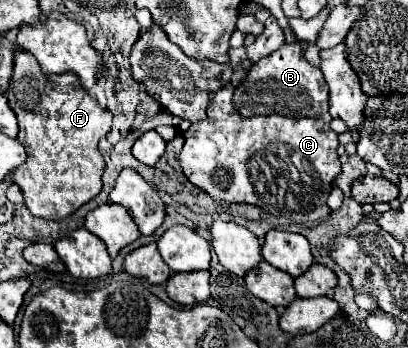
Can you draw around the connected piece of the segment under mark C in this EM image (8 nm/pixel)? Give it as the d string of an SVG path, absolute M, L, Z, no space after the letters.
M227 87L227 89L219 89L217 93L213 93L211 105L209 105L209 109L207 109L207 119L191 125L189 131L183 133L185 145L183 145L183 151L181 151L181 155L179 155L179 163L181 163L187 179L189 179L193 185L197 185L199 189L203 189L205 193L209 193L209 195L211 195L213 199L217 199L217 201L251 203L251 205L261 207L261 209L267 211L267 213L273 213L275 217L279 215L281 205L285 205L285 209L295 209L295 221L297 221L297 223L301 223L303 227L305 227L305 225L307 225L307 227L315 227L323 217L327 217L327 215L331 213L331 209L327 207L327 189L333 187L333 179L335 179L335 177L339 175L339 171L341 171L341 163L339 163L339 155L337 155L337 145L339 145L337 133L331 131L331 127L329 127L327 123L323 123L321 119L311 119L311 117L309 117L309 119L287 119L287 117L281 117L281 115L255 115L255 117L245 119L245 117L241 117L241 115L235 111L235 107L233 107L233 103L231 103L233 91L235 91L235 87Z

